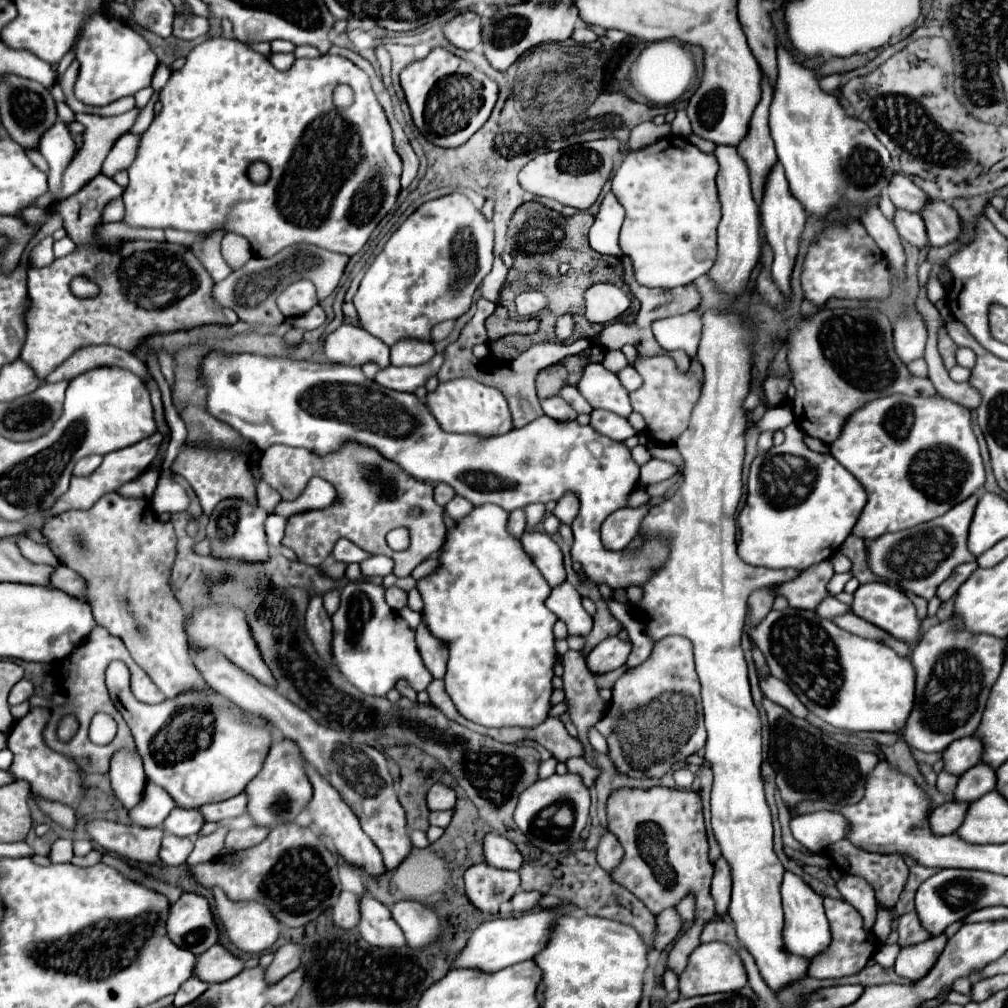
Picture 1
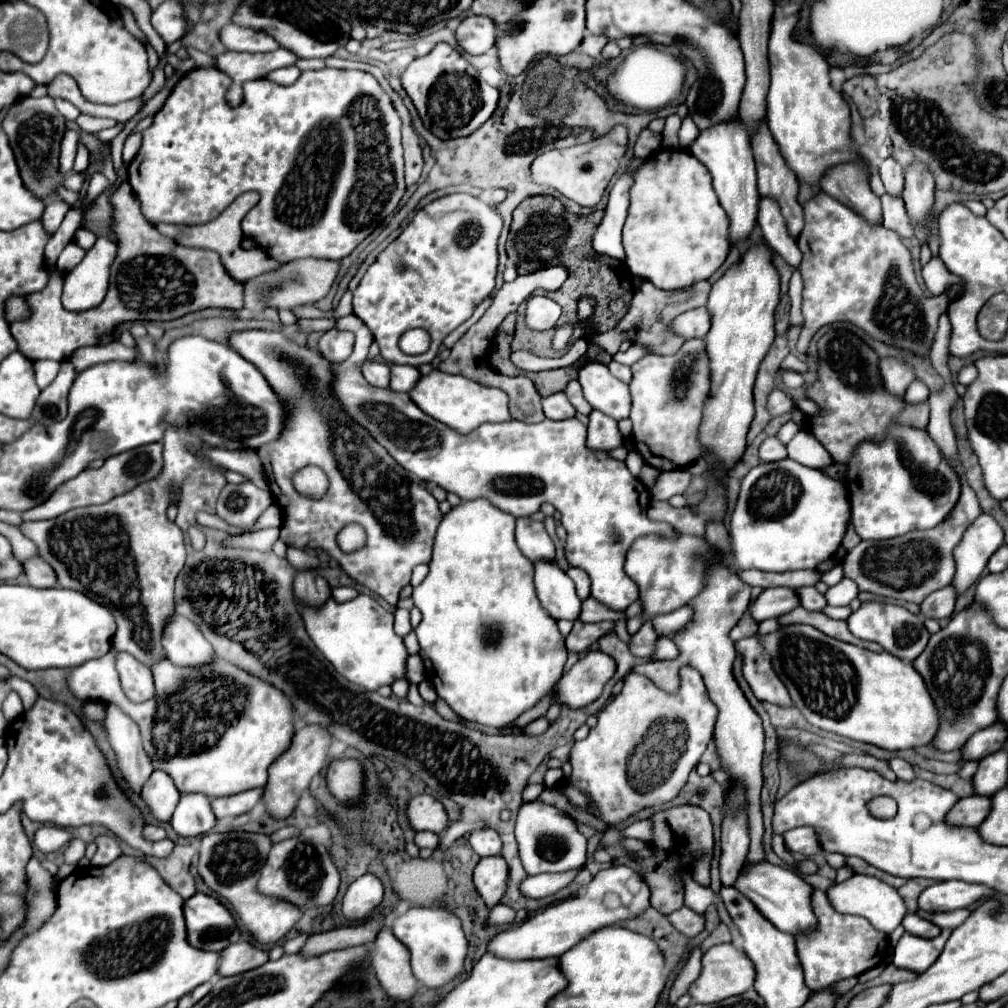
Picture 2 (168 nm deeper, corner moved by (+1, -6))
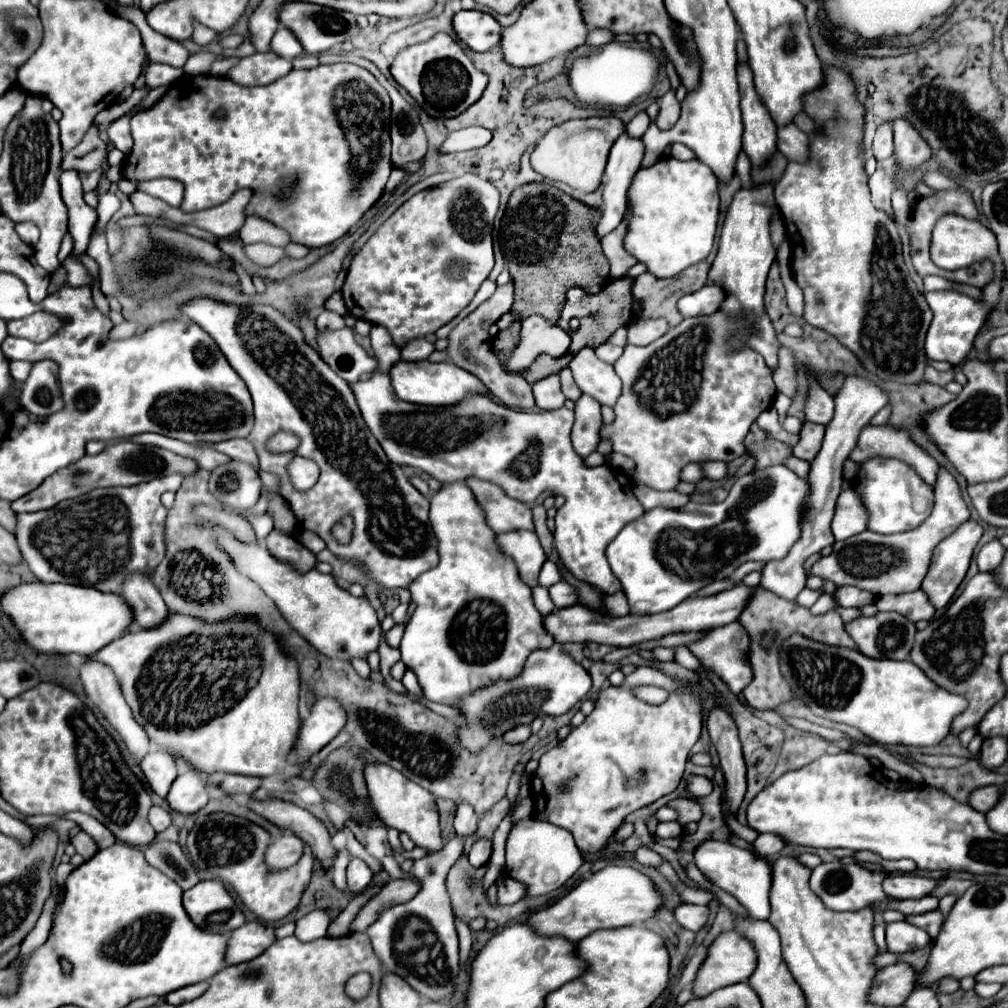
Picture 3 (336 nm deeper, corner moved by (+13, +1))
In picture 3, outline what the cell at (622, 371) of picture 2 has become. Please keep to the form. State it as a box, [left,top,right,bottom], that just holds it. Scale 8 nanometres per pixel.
[596,343,622,365]

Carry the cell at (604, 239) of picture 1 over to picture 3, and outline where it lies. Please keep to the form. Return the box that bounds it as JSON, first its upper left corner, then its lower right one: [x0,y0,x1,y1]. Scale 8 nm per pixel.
[596,135,644,239]

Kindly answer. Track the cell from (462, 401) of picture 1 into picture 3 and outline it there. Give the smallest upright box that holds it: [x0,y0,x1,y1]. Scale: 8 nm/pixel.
[390,361,488,405]

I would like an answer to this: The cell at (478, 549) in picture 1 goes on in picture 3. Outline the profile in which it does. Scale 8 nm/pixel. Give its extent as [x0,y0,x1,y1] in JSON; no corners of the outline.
[400,481,554,705]

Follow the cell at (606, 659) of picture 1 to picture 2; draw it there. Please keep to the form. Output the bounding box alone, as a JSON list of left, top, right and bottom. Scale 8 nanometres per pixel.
[554,652,616,708]

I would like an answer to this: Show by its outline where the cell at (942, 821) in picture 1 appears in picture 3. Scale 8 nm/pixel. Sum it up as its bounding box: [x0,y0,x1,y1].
[968,785,1000,813]

